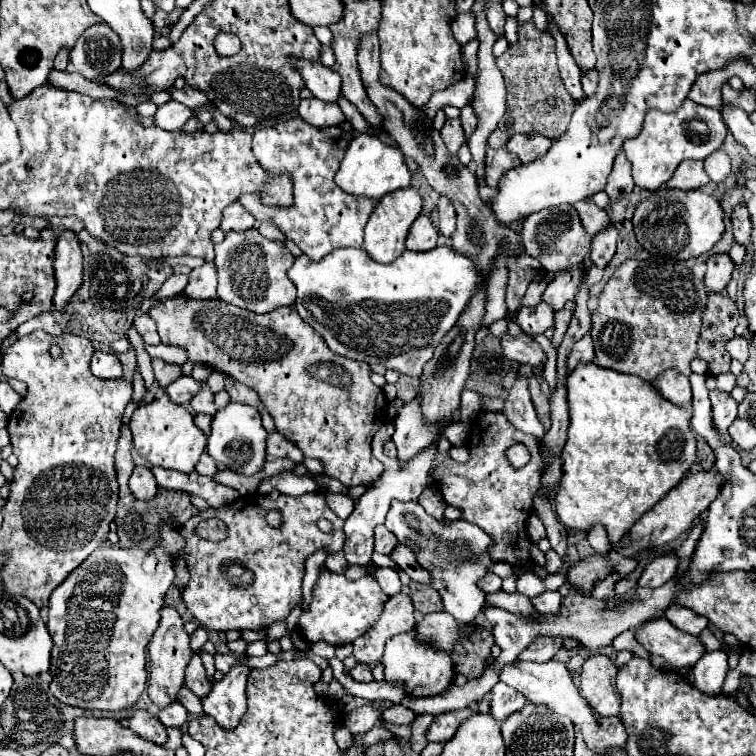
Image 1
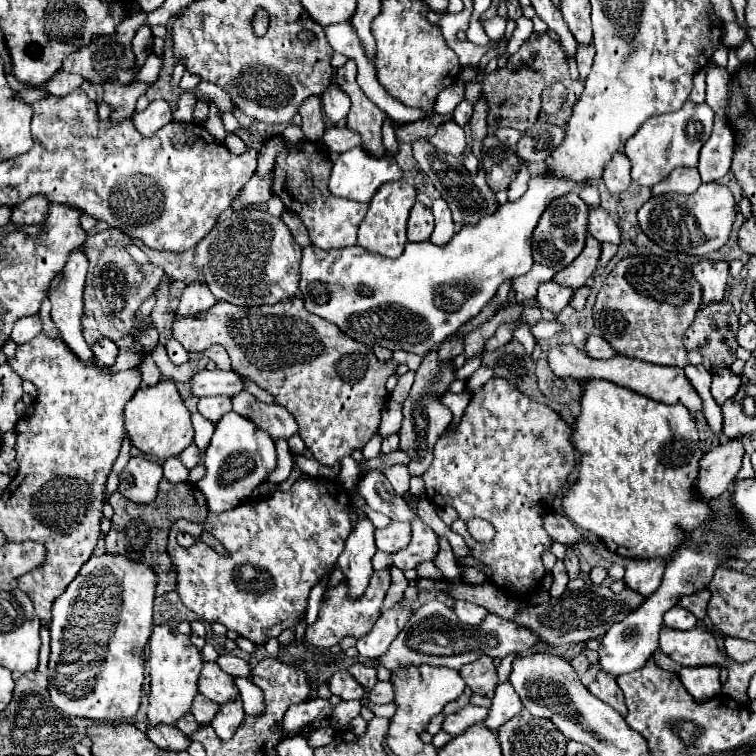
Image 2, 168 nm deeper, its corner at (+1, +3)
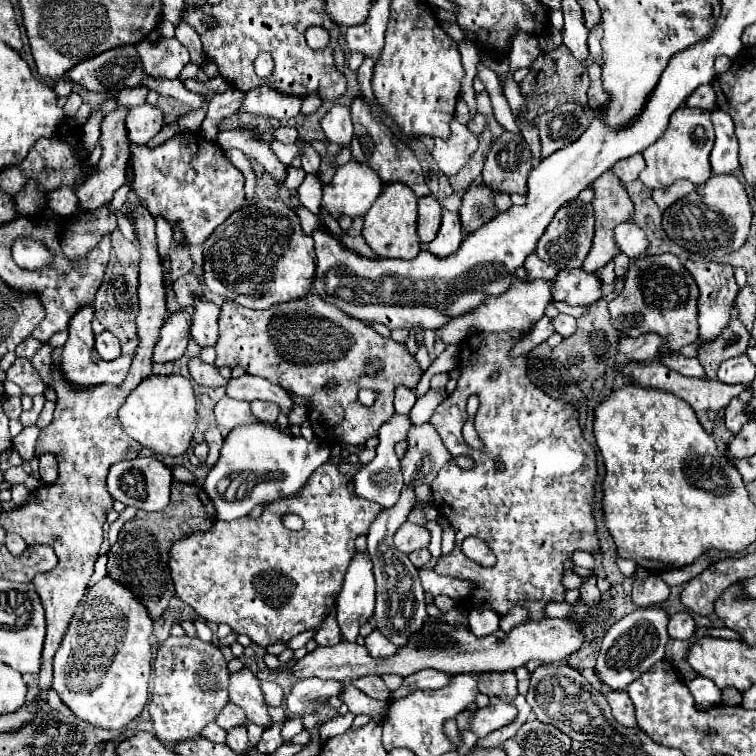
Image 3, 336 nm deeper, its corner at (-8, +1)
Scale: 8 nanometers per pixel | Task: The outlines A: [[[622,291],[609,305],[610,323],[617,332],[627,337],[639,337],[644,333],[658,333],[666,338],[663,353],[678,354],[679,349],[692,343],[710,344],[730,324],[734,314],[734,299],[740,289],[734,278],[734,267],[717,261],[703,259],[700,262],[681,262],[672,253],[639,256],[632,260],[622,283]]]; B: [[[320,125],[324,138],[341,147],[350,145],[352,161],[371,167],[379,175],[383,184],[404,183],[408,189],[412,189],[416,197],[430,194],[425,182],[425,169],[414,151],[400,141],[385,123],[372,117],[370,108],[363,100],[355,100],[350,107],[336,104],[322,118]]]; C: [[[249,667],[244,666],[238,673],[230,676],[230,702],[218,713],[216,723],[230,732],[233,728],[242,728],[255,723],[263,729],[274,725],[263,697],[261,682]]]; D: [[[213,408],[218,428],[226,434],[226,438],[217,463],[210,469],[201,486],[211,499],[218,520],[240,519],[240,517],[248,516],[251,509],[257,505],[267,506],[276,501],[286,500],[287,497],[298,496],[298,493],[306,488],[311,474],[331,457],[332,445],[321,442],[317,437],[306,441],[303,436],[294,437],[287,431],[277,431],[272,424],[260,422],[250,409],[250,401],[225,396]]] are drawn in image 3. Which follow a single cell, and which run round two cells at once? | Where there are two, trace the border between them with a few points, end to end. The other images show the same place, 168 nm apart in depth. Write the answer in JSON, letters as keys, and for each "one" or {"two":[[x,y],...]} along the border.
{"A":{"two":[[683,263],[698,289],[695,306],[695,323],[698,331],[695,338],[696,341]]},"B":{"two":[[350,107],[349,116],[353,127],[350,144]]},"C":{"two":[[229,702],[236,704],[250,722]]},"D":{"two":[[259,422],[238,426],[226,434]]}}

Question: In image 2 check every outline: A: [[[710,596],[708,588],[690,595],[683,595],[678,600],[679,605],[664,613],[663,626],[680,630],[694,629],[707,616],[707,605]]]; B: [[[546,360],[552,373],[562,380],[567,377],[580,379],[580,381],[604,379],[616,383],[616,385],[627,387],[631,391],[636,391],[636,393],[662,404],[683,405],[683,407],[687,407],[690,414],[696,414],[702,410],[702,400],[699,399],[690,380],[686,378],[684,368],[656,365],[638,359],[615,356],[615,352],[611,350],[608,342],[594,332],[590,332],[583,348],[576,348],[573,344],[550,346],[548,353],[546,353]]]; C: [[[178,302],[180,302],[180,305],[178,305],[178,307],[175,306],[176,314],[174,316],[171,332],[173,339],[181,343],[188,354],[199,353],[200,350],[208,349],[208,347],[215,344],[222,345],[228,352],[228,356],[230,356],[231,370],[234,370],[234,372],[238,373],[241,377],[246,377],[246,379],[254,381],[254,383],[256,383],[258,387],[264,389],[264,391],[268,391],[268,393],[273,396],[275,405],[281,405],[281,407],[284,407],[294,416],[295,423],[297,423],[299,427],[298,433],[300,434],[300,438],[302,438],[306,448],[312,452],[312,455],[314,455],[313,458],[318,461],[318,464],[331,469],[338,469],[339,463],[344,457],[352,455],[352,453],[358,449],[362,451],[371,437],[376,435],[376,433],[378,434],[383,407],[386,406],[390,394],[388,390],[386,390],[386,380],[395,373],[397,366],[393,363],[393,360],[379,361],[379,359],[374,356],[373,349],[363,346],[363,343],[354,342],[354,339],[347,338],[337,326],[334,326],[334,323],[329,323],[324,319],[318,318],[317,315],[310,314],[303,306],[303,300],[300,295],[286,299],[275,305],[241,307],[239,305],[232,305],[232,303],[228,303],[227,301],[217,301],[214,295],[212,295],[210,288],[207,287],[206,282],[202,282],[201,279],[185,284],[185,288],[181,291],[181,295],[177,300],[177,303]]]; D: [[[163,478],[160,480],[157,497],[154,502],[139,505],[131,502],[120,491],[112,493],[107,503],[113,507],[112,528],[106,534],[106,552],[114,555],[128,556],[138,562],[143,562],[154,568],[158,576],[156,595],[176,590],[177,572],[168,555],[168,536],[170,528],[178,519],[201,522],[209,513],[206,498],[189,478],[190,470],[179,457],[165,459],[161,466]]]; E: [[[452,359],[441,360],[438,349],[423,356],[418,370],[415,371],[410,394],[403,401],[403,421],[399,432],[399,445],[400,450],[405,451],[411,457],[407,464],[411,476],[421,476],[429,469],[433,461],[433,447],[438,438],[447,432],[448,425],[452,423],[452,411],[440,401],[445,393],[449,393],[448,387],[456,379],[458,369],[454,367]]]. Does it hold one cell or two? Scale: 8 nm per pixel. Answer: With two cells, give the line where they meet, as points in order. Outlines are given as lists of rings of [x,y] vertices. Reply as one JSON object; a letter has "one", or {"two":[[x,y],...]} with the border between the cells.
{"A":{"two":[[679,604],[689,610],[699,623]]},"B":{"two":[[583,348],[592,358],[605,359],[614,356]]},"C":{"two":[[217,302],[214,302],[206,310],[195,314],[183,315],[176,313]]},"D":{"two":[[163,478],[173,483],[180,481],[191,483]]},"E":"one"}

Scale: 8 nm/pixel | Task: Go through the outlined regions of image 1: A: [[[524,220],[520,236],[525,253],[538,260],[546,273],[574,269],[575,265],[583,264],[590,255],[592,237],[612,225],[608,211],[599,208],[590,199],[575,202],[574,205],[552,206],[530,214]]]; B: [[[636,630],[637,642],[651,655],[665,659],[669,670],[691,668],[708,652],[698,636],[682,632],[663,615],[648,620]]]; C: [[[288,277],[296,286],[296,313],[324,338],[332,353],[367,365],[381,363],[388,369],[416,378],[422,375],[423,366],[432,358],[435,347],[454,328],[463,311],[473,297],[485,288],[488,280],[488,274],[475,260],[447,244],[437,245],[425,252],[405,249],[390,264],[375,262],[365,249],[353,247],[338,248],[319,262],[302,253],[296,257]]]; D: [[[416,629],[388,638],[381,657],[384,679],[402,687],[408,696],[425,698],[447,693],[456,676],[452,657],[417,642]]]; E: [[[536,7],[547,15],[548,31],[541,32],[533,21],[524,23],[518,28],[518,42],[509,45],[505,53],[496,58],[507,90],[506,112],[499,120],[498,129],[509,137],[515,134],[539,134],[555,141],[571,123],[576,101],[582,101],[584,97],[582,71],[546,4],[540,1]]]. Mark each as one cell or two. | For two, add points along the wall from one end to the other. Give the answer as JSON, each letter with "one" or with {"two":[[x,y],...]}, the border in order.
{"A":{"two":[[574,205],[583,228],[591,237]]},"B":"one","C":"one","D":"one","E":{"two":[[548,30],[554,41],[554,53],[559,77],[565,89],[575,101]]}}

